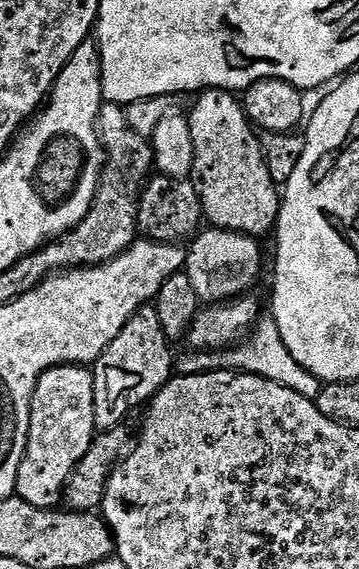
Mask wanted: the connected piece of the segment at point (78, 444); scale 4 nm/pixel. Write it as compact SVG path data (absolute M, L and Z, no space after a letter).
M70 364L43 372L31 400L27 448L19 464L16 497L44 510L54 509L62 501L75 464L87 456L97 433L92 369L85 364Z

